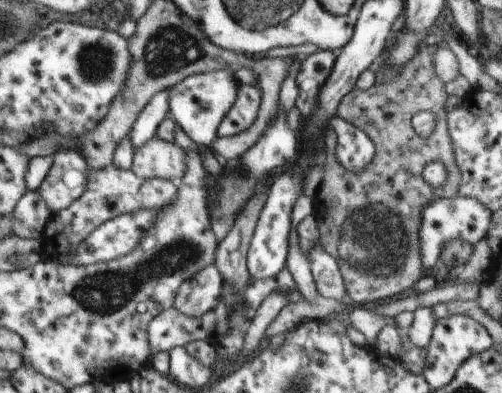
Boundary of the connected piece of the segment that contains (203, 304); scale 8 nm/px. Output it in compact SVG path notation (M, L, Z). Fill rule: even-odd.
M212 263L180 286L174 306L183 314L203 317L220 304L224 283L217 265Z

